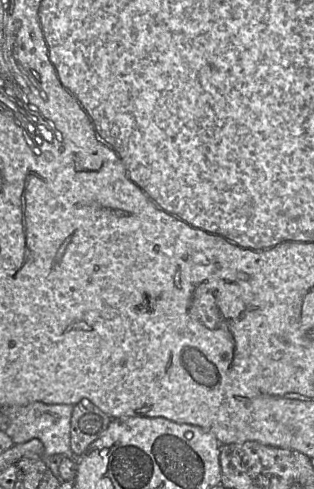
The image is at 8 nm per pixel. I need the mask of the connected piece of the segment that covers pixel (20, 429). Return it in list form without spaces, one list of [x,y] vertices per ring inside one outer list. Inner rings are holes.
[[[40,401],[28,405],[2,406],[3,414],[8,418],[8,424],[3,428],[14,444],[25,443],[33,438],[39,439],[44,445],[44,457],[62,454],[71,458],[77,465],[77,456],[70,446],[72,404],[45,404]]]

